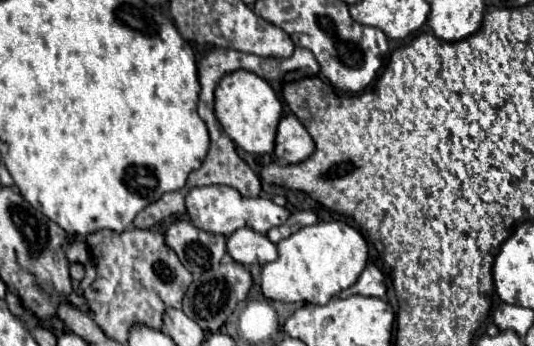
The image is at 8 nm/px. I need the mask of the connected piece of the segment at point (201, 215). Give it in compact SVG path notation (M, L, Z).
M210 185L210 187L196 187L190 189L186 195L186 209L190 215L190 221L208 233L218 233L218 235L232 235L240 227L250 227L258 233L266 233L272 227L282 225L288 217L290 211L286 207L276 205L270 199L264 197L244 197L236 189L224 187L224 185Z

